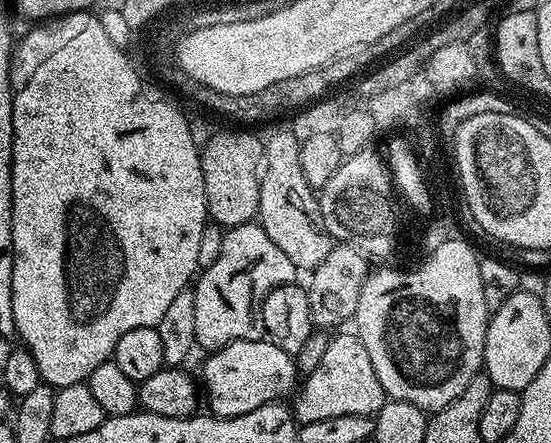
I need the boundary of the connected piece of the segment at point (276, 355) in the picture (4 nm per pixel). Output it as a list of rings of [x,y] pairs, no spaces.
[[[262,340],[262,341],[234,341],[229,343],[225,347],[216,349],[214,351],[208,352],[207,357],[203,361],[203,381],[201,377],[201,389],[205,394],[205,405],[208,405],[210,412],[216,417],[236,417],[237,415],[245,415],[249,411],[257,411],[257,407],[262,405],[267,405],[271,401],[277,401],[283,398],[286,398],[286,393],[290,391],[291,388],[295,385],[295,376],[297,376],[297,370],[295,367],[295,358],[290,353],[281,351],[281,347],[277,347],[272,341]]]

